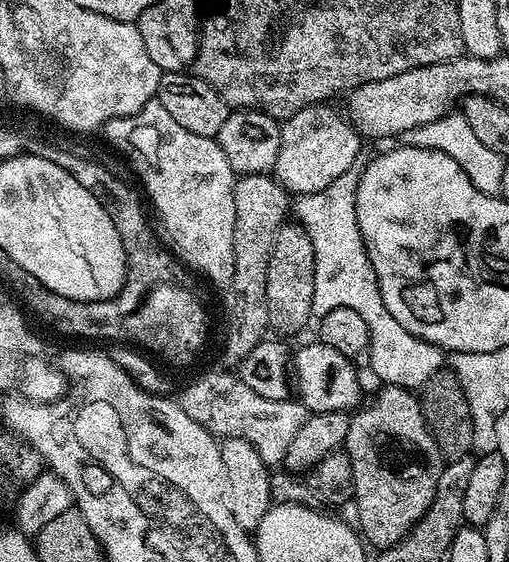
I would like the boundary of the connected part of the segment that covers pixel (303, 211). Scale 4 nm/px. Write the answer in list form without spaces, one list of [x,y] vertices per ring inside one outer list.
[[[355,168],[344,172],[344,176],[332,180],[328,188],[320,192],[303,194],[292,202],[292,214],[297,225],[308,232],[314,253],[314,291],[312,292],[312,315],[321,316],[332,312],[332,308],[352,308],[368,324],[370,357],[368,366],[374,369],[379,383],[388,386],[402,386],[417,391],[437,370],[443,369],[444,351],[436,344],[428,344],[396,324],[392,312],[384,308],[376,272],[368,260],[364,240],[360,236],[360,224],[356,220],[356,188],[362,175]]]

